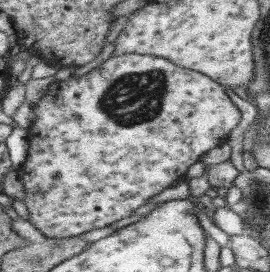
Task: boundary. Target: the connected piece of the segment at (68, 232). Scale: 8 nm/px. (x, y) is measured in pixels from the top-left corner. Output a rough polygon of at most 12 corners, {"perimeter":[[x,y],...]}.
{"perimeter":[[152,55],[37,92],[46,238],[107,226],[226,141],[222,86]]}

